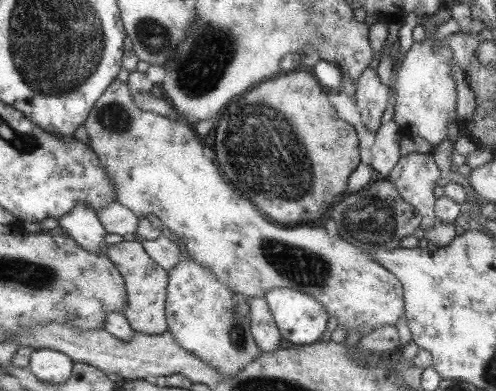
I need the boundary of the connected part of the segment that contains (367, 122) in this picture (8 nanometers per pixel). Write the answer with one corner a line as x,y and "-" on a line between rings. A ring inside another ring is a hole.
368,64
355,80
354,103
360,113
360,122
374,134
382,123
383,110
387,107
389,88
381,84
376,70

